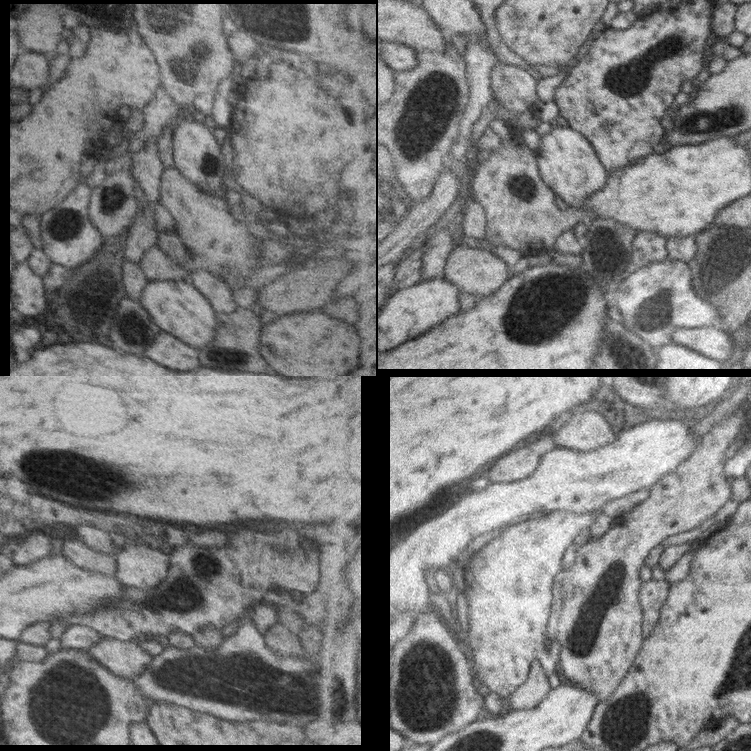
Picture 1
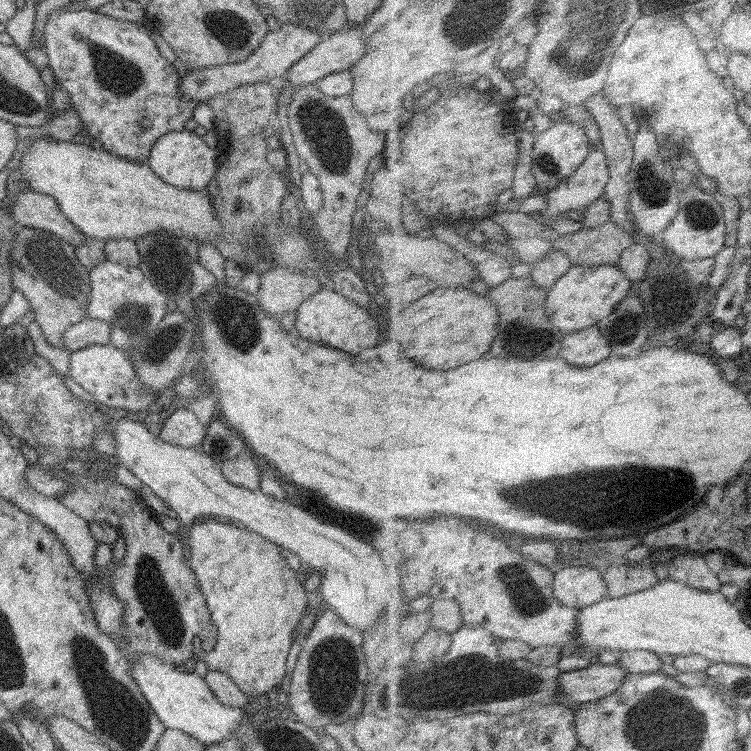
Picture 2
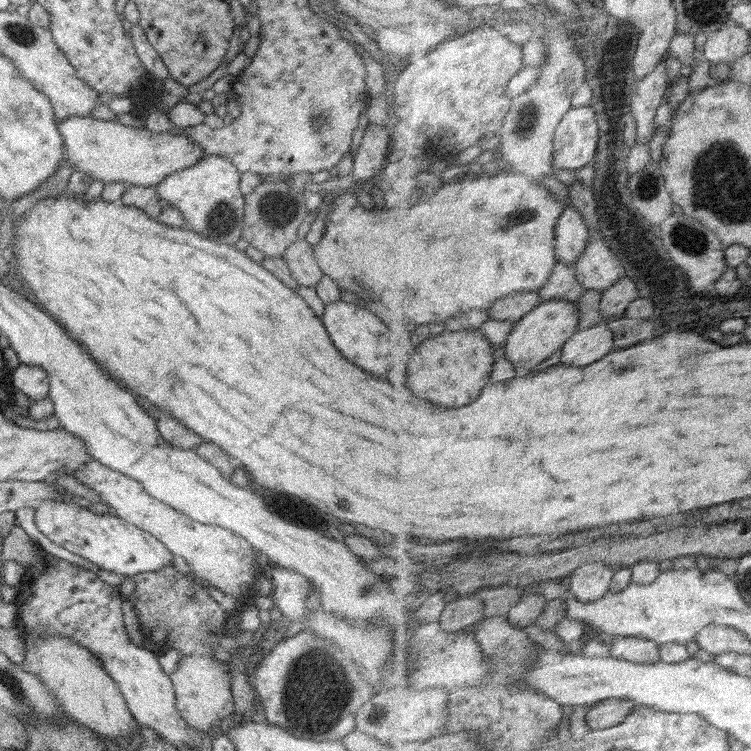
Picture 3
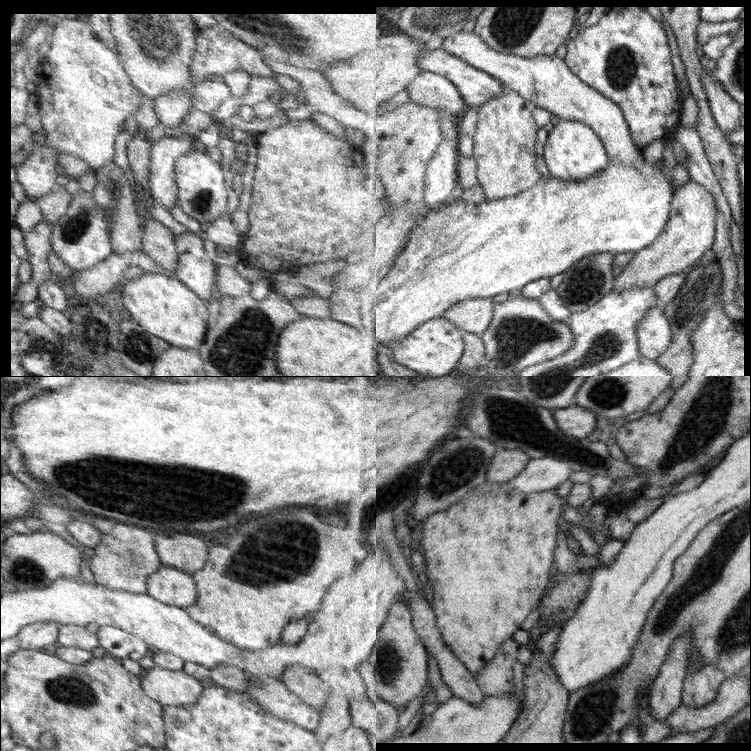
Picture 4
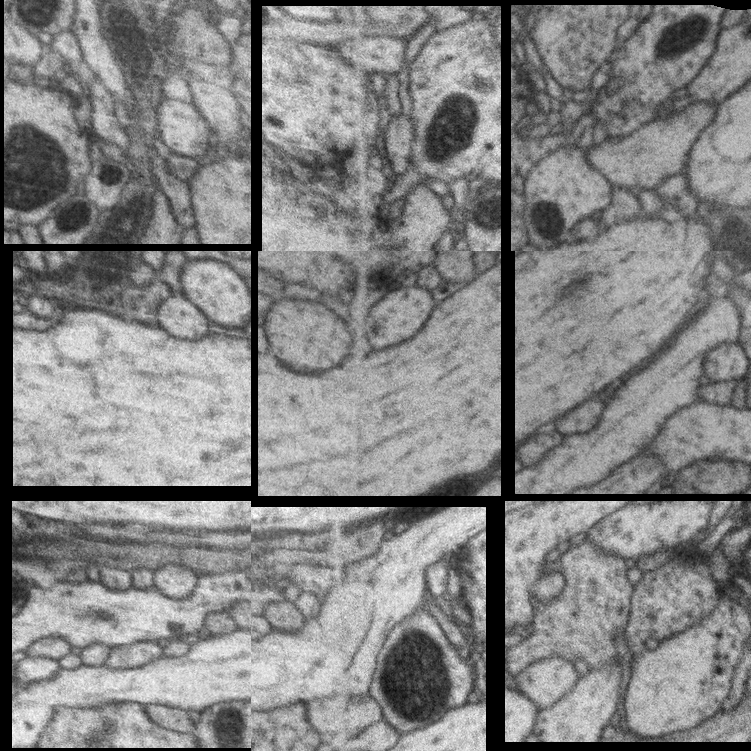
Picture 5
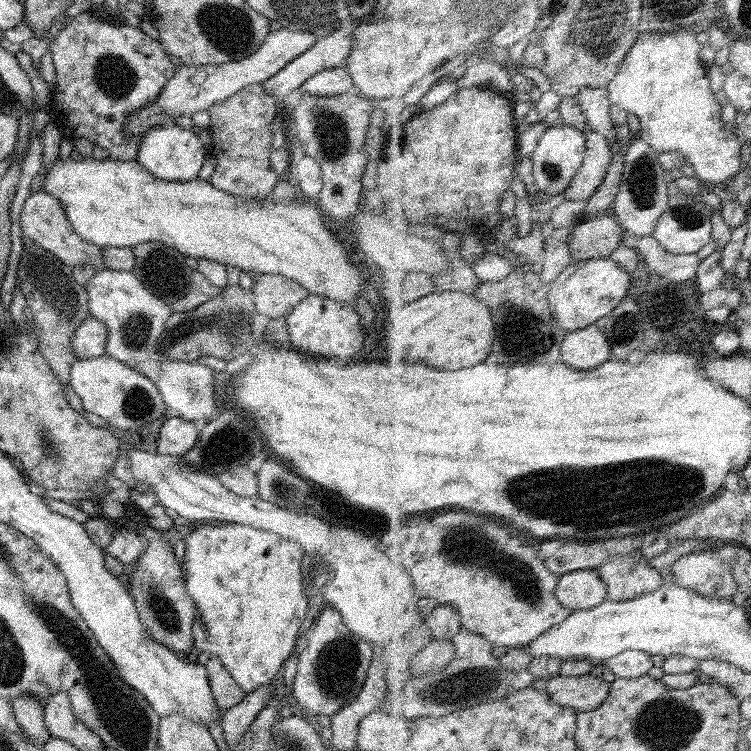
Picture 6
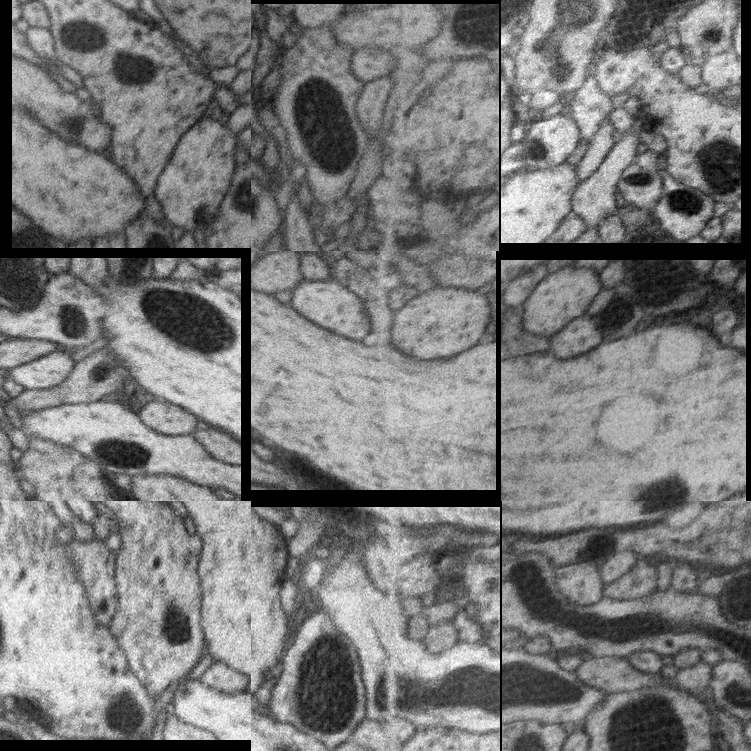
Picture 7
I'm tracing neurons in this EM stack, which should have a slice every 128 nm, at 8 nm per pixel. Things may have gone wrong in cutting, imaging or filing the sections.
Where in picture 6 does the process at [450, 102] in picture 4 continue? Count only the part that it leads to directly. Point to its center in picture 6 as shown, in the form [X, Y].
[335, 82]

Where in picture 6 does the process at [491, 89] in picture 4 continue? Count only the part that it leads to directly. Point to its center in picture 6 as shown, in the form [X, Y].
[334, 49]

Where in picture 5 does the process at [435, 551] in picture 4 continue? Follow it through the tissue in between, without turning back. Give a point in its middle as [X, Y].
[512, 551]

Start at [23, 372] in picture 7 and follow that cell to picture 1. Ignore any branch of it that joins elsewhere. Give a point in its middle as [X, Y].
[693, 381]

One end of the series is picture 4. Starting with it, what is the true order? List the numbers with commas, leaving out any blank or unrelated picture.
4, 6, 2, 1, 7, 5, 3

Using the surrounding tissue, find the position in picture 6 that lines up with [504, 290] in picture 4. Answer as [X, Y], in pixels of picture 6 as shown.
[245, 276]

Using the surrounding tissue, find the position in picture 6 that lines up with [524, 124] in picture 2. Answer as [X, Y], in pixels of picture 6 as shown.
[527, 120]

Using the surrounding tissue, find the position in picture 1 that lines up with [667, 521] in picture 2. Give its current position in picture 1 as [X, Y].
[48, 495]

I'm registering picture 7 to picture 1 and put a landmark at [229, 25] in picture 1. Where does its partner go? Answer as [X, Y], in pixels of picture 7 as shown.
[519, 27]

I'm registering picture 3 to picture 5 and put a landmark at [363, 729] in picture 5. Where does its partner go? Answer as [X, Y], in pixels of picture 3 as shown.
[378, 738]

